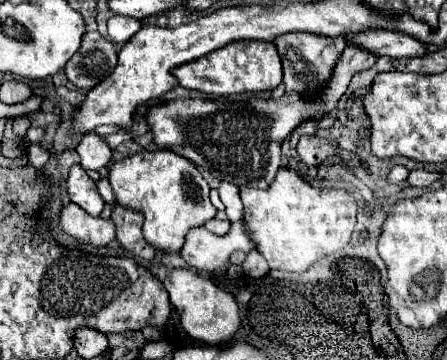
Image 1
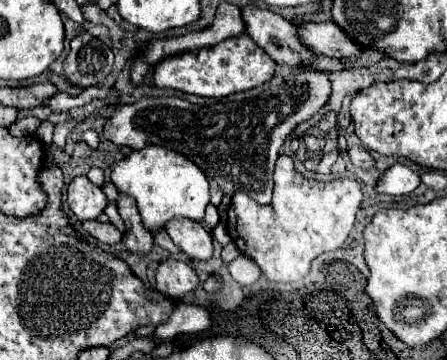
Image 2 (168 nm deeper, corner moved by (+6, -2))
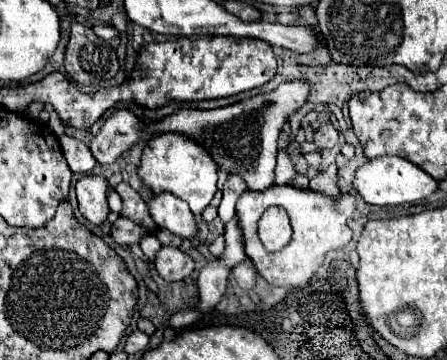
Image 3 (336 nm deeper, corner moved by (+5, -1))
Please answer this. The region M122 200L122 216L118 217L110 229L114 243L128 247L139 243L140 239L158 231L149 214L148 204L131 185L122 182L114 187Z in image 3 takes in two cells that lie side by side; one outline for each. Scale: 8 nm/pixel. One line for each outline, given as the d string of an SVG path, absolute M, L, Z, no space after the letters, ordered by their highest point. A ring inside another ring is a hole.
M125 182L119 183L117 187L114 187L114 191L121 197L123 217L134 221L135 224L146 227L152 233L158 231L157 225L155 225L149 214L148 204L142 199L138 191L135 191L131 185Z
M123 216L117 218L110 231L110 237L114 239L114 243L124 247L139 243L143 237L153 234L146 227L135 224L134 221Z

